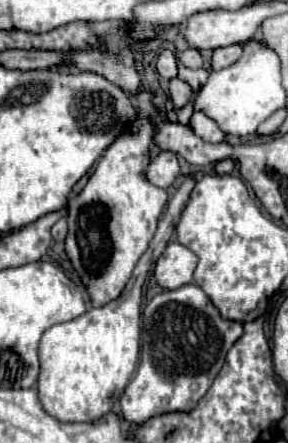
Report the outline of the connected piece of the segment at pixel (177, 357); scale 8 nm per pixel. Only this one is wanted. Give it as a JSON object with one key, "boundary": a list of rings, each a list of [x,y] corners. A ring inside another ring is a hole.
{"boundary":[[[187,283],[175,291],[163,291],[155,295],[143,311],[141,363],[137,367],[135,377],[131,379],[131,383],[127,385],[121,397],[123,417],[133,425],[143,425],[149,417],[155,417],[161,413],[191,411],[211,387],[213,379],[217,377],[219,369],[225,363],[227,351],[241,335],[243,335],[243,323],[223,319],[221,313],[211,303],[211,299],[205,295],[205,291],[195,283]]]}

